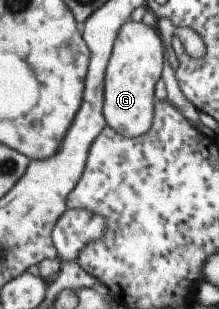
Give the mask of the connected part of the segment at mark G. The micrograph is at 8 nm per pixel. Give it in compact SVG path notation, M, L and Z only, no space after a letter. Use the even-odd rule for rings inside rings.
M130 19L121 25L121 29L115 35L103 73L102 116L106 125L119 135L135 137L147 133L147 129L151 127L155 101L153 89L163 67L161 42L155 27Z

